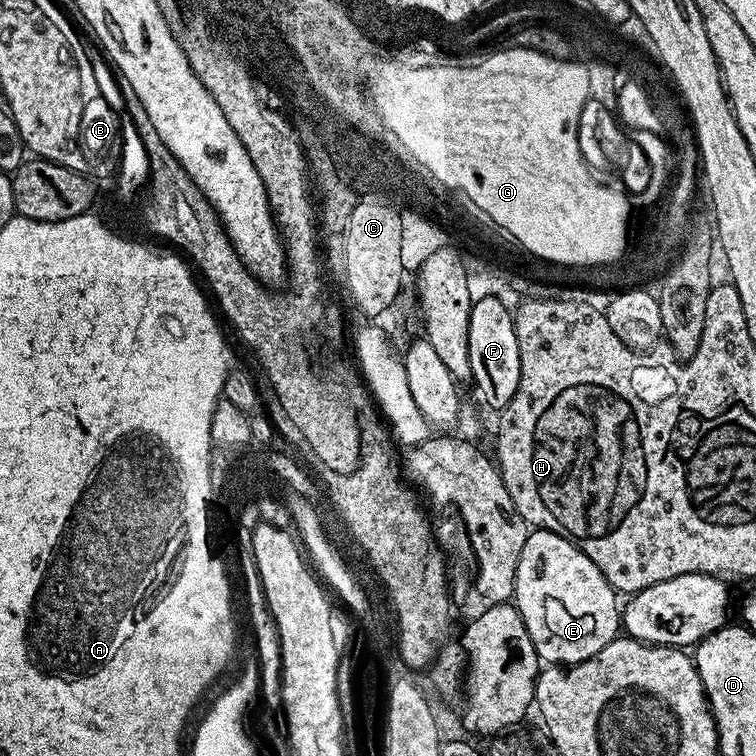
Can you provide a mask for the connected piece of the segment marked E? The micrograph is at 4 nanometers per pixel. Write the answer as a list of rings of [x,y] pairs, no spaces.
[[[529,531],[526,546],[522,546],[522,558],[518,558],[514,603],[526,622],[526,630],[530,630],[534,650],[545,665],[580,664],[586,658],[598,654],[602,646],[617,639],[622,628],[622,612],[618,604],[616,608],[616,599],[617,593],[606,582],[598,566],[594,566],[594,562],[590,562],[590,558],[586,558],[579,548],[553,532]]]

